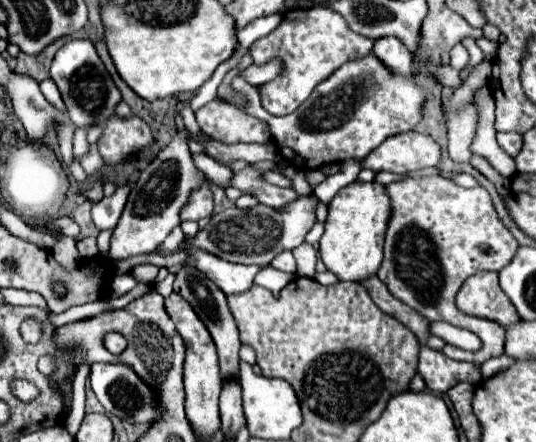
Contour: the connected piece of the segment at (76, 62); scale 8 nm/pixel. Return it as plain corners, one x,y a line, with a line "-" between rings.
70,40
66,42
54,56
50,76
56,82
62,100
66,104
66,112
76,128
92,128
92,126
104,126
110,116
114,116
116,106
120,104
120,92
114,86
110,74
106,72
104,64
100,62
92,40

